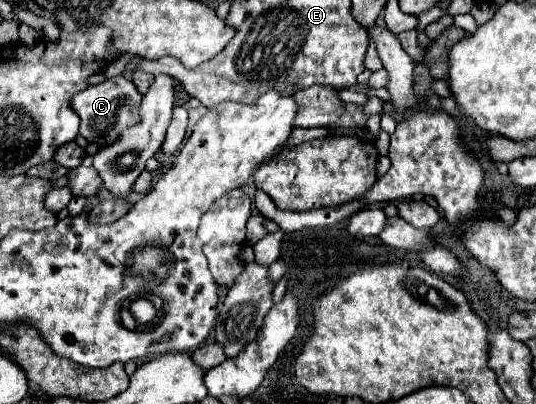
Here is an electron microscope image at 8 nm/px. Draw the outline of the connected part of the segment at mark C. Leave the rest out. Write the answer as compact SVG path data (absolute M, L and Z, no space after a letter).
M123 75L105 79L103 83L97 83L97 85L89 85L87 89L83 89L71 97L71 107L81 117L79 133L89 143L95 143L99 147L113 143L123 129L127 129L139 121L139 103L141 103L141 95L139 95L137 87L133 85L131 79L127 79Z

